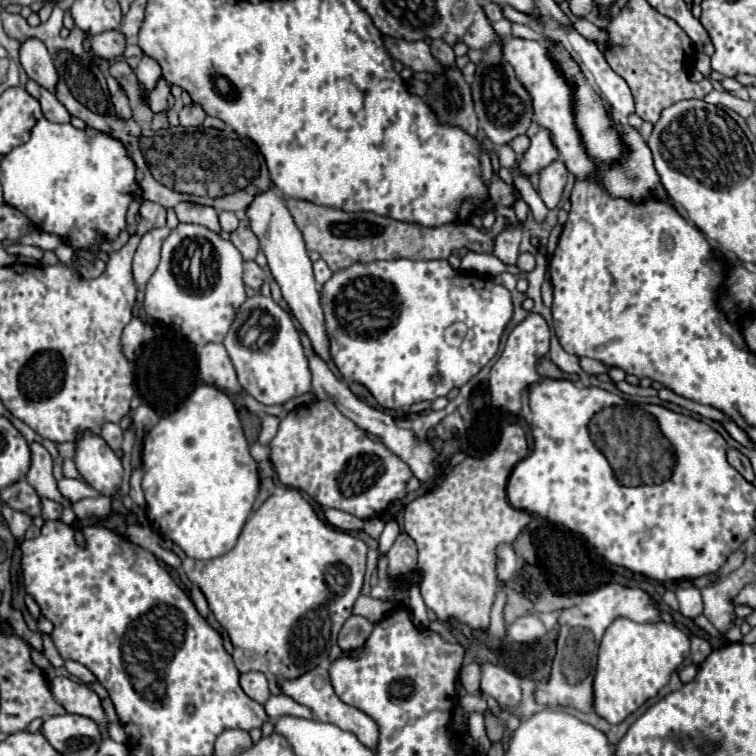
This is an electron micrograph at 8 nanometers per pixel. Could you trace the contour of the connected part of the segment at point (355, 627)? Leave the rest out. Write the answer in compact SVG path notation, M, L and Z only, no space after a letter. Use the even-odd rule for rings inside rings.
M351 615L339 633L339 647L343 651L353 651L353 649L361 647L365 643L365 639L369 637L371 629L373 629L371 621L357 617L357 615Z

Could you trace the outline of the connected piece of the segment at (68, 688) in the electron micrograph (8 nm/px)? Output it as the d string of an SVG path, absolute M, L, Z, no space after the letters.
M55 677L53 681L49 681L49 689L51 689L55 701L59 705L63 705L67 713L93 719L101 729L101 737L103 739L109 737L107 717L105 717L105 711L103 711L101 701L95 691L91 691L87 685L75 683L67 677Z

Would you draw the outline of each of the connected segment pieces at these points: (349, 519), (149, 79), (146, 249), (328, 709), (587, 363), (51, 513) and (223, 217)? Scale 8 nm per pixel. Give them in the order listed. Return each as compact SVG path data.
M327 509L325 519L341 531L359 531L359 529L363 529L363 521L359 517L351 515L351 513L345 513L345 511L339 511L339 509Z
M143 55L143 59L139 61L139 65L135 69L135 75L137 75L139 83L143 83L143 101L147 103L151 91L155 89L157 81L161 79L161 67L159 67L159 63L155 59Z
M161 227L161 229L149 231L141 237L141 243L133 257L133 279L135 279L135 287L139 291L145 289L147 279L151 279L151 275L155 273L155 267L159 265L161 243L169 233L171 233L169 227Z
M315 667L313 671L301 675L299 679L293 679L293 681L281 681L281 689L283 689L283 693L285 693L287 697L291 697L291 699L295 699L297 703L309 707L309 709L319 717L319 721L323 721L323 723L333 723L333 725L337 725L337 727L343 729L343 731L355 733L357 739L359 739L365 747L369 747L371 751L377 751L377 743L379 743L379 727L377 727L377 723L375 723L369 715L361 713L359 709L355 709L355 707L351 707L351 705L345 705L345 703L335 695L335 691L333 691L333 687L331 687L331 681L329 681L329 673L327 673L325 667Z
M583 357L581 359L581 367L589 373L589 375L601 375L601 373L607 373L607 365L603 365L603 363L599 363L599 361L595 361L595 359L587 359L587 357Z
M41 499L41 517L43 519L59 519L61 511L63 511L63 507L59 503L49 501L49 499Z
M221 211L221 213L219 213L219 223L221 223L221 229L223 229L225 233L231 233L231 231L235 231L235 229L237 229L239 219L237 219L237 215L235 215L235 213Z

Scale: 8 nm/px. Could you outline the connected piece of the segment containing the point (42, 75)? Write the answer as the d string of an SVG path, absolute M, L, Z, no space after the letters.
M29 37L21 43L19 47L19 61L25 69L25 73L37 81L41 87L55 91L55 83L57 83L57 71L53 67L53 59L45 47L43 41Z

